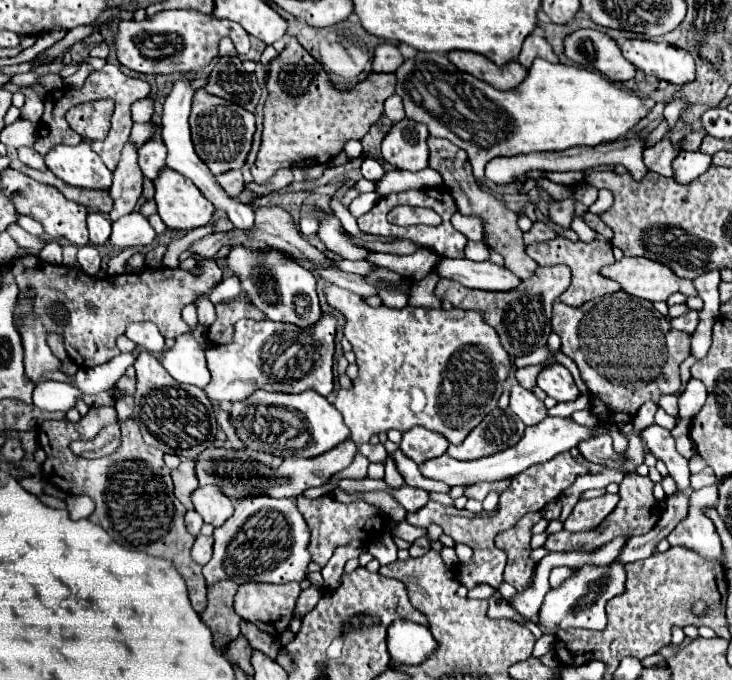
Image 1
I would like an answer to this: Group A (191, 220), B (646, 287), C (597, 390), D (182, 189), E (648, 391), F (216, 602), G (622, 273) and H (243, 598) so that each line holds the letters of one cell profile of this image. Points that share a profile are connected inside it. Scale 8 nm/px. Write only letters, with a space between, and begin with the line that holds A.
A D
B G
C E
F
H

